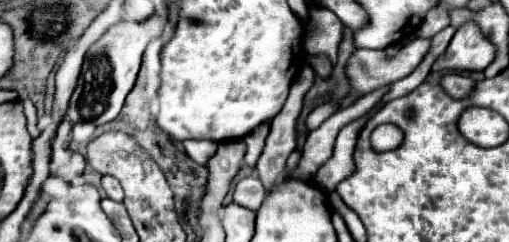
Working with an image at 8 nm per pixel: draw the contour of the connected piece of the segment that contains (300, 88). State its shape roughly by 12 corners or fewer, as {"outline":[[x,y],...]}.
{"outline":[[298,72],[256,164],[266,192],[280,184],[296,148],[296,118],[314,82]]}

